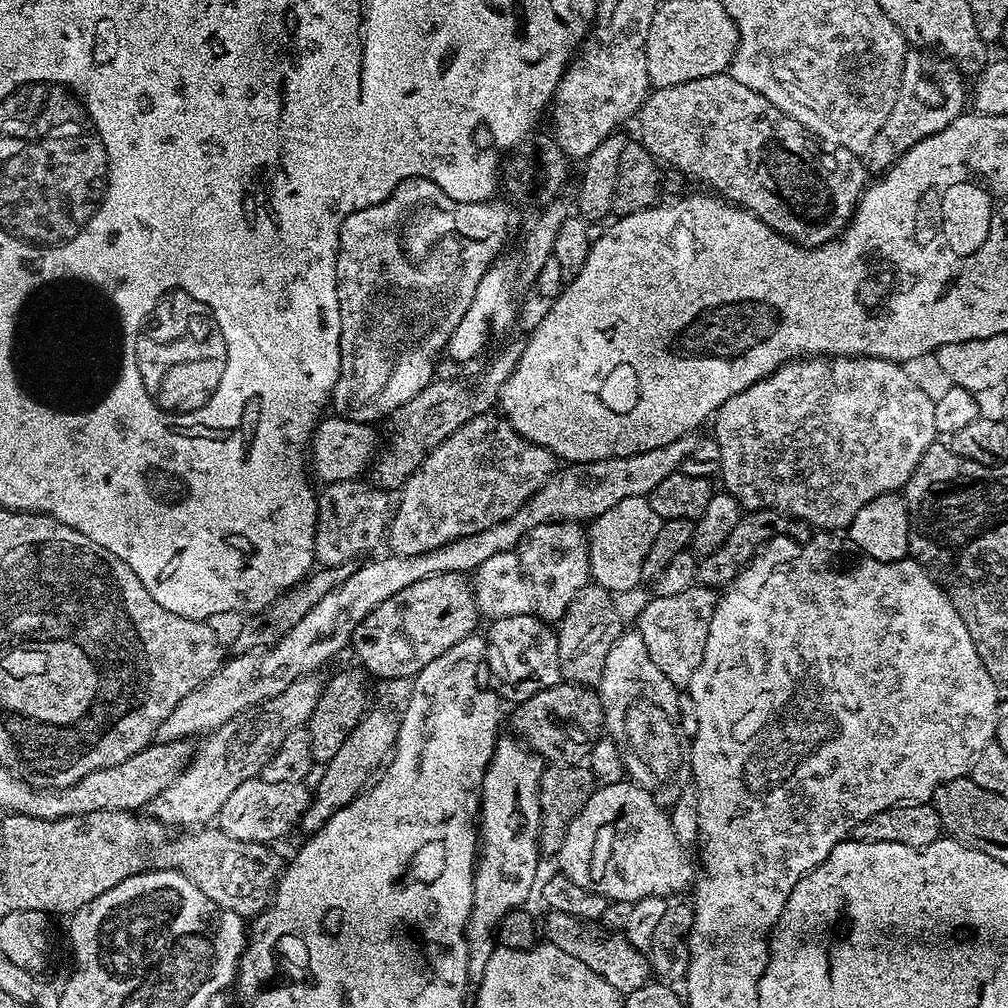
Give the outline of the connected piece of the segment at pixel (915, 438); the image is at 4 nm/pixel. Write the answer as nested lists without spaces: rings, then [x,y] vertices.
[[[834,356],[831,358],[814,358],[818,360],[804,360],[797,358],[782,364],[778,371],[771,372],[766,378],[754,382],[742,394],[734,394],[714,414],[716,420],[716,433],[714,439],[722,450],[722,466],[720,476],[724,484],[723,491],[729,492],[738,501],[744,510],[771,510],[783,512],[785,516],[800,520],[813,530],[825,528],[828,532],[847,530],[854,522],[858,510],[866,506],[874,498],[887,492],[899,493],[914,474],[922,454],[932,444],[937,443],[938,433],[935,428],[934,412],[936,401],[928,397],[918,385],[912,381],[912,376],[907,372],[907,367],[901,366],[895,360],[875,360],[873,356]]]

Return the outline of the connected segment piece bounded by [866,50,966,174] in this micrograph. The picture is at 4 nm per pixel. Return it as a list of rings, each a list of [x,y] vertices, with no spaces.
[[[912,50],[905,55],[902,82],[898,90],[898,98],[894,98],[894,110],[890,110],[890,118],[886,118],[886,122],[882,122],[882,130],[878,130],[878,134],[874,134],[874,142],[870,142],[866,153],[871,171],[873,168],[876,174],[887,172],[899,160],[901,154],[910,151],[919,140],[930,138],[934,134],[946,130],[946,126],[950,126],[950,122],[954,122],[962,115],[966,108],[966,88],[964,92],[963,78],[965,79],[961,69],[953,61],[931,50]]]

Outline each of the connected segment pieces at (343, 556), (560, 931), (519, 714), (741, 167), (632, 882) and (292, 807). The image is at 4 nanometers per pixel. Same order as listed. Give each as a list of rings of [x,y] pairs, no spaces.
[[[328,482],[316,502],[316,560],[323,567],[355,561],[355,556],[368,552],[385,539],[390,527],[389,493],[379,486],[370,488],[361,482]]]
[[[549,911],[548,917],[542,920],[542,932],[547,943],[558,946],[558,950],[566,950],[570,958],[578,958],[585,966],[590,966],[596,974],[606,978],[614,990],[624,994],[634,988],[641,988],[650,980],[650,961],[643,951],[636,949],[624,934],[609,932],[599,922],[579,920],[570,914]]]
[[[567,682],[539,691],[533,698],[515,705],[512,711],[512,730],[550,764],[583,763],[604,728],[604,707],[599,693],[591,687]]]
[[[728,72],[694,78],[694,82],[682,82],[678,86],[652,88],[640,107],[639,120],[638,140],[657,162],[709,184],[713,193],[753,212],[775,232],[805,248],[833,243],[852,221],[866,187],[866,164],[857,153],[825,146],[797,120],[778,110],[762,94],[750,90],[750,86],[742,86]]]
[[[621,782],[618,784],[600,784],[599,787],[597,787],[596,791],[593,792],[592,797],[590,798],[590,802],[586,802],[586,806],[582,806],[582,810],[577,814],[577,816],[574,818],[574,822],[570,822],[570,826],[566,830],[566,838],[562,842],[562,850],[560,851],[560,855],[558,857],[558,863],[560,863],[559,871],[563,873],[563,875],[566,875],[570,878],[570,882],[574,882],[574,886],[582,886],[586,890],[590,890],[591,892],[597,892],[598,894],[602,894],[604,897],[607,898],[608,901],[613,900],[640,900],[642,898],[646,898],[648,895],[656,895],[656,896],[663,896],[667,897],[669,895],[668,892],[680,892],[683,890],[684,887],[691,885],[694,880],[694,864],[692,861],[692,864],[690,861],[688,861],[687,856],[684,854],[686,852],[685,845],[680,844],[678,838],[674,834],[674,830],[671,826],[671,818],[669,816],[669,813],[667,811],[660,809],[660,804],[658,801],[655,800],[654,797],[651,796],[650,793],[647,792],[645,785],[640,782]]]
[[[259,778],[247,780],[238,786],[238,790],[234,790],[234,794],[230,794],[230,798],[226,798],[226,802],[222,802],[218,827],[232,838],[267,845],[299,825],[309,799],[310,788],[304,782],[266,782]]]

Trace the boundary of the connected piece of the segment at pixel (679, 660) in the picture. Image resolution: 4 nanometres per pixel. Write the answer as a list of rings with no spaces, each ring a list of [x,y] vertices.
[[[693,586],[682,590],[682,594],[669,596],[653,595],[652,601],[640,612],[634,624],[642,642],[646,642],[646,650],[650,650],[650,658],[654,658],[654,666],[670,678],[677,690],[687,689],[688,683],[698,674],[698,666],[702,666],[706,654],[706,638],[710,638],[710,622],[716,609],[717,589]]]

